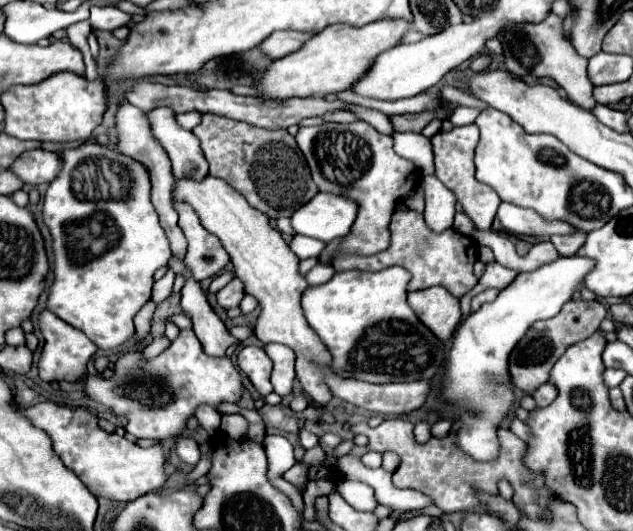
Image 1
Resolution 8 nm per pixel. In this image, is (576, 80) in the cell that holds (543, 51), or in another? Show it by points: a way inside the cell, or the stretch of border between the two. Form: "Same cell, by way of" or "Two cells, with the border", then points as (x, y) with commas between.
Same cell, by way of (563, 62)

